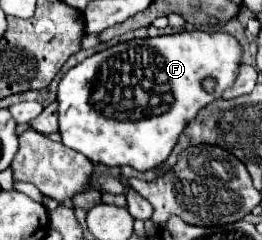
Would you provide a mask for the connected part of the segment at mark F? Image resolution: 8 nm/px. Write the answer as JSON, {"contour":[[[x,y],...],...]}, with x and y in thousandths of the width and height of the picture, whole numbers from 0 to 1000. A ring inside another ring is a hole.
{"contour":[[[702,129],[702,138],[679,138],[679,146],[618,146],[618,154],[580,154],[580,163],[511,163],[511,171],[481,171],[481,179],[450,179],[435,196],[412,196],[382,221],[359,221],[351,238],[321,246],[313,263],[298,263],[290,279],[275,279],[229,338],[221,354],[221,396],[214,396],[214,421],[221,421],[221,479],[229,479],[229,563],[237,563],[237,596],[313,646],[328,646],[344,671],[359,679],[389,679],[405,696],[466,696],[466,688],[496,688],[527,713],[557,713],[557,704],[588,704],[603,696],[611,679],[626,679],[649,646],[649,629],[664,621],[672,588],[679,588],[679,563],[702,546],[702,529],[748,488],[748,471],[786,446],[794,429],[809,429],[817,413],[832,413],[847,396],[847,379],[863,363],[878,363],[893,346],[893,329],[908,321],[908,279],[916,279],[916,246],[924,246],[924,196],[916,179],[870,146],[870,138],[779,138],[779,129]],[[504,263],[557,263],[557,271],[527,271],[511,296],[496,288]],[[786,321],[817,321],[824,338],[824,363],[817,379],[786,379],[771,363],[771,338]]]}

